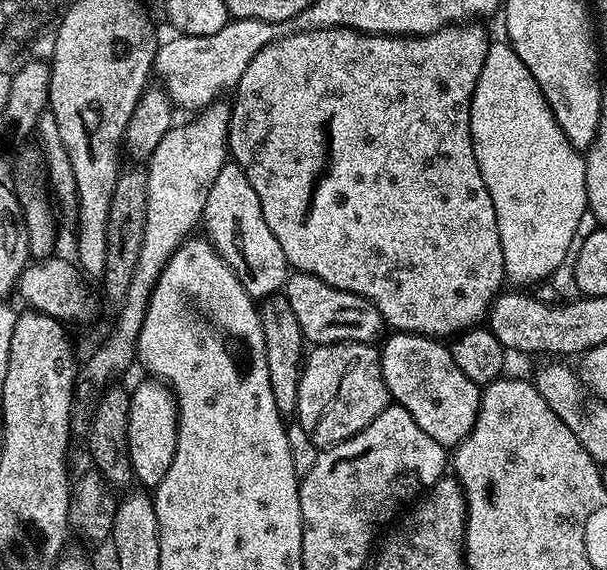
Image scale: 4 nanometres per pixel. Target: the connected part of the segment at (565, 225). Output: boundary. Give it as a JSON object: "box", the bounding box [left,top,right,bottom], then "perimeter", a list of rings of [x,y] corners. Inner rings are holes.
{"box":[469,40,589,287],"perimeter":[[[494,40],[487,51],[487,59],[483,59],[483,71],[479,71],[479,83],[475,83],[475,91],[469,108],[469,122],[471,123],[471,139],[475,147],[475,159],[479,163],[479,171],[483,175],[483,183],[487,183],[487,191],[491,195],[491,203],[495,207],[495,219],[499,223],[499,239],[503,247],[503,263],[505,264],[505,275],[510,282],[514,281],[517,287],[532,287],[544,282],[561,264],[570,256],[575,242],[578,240],[577,228],[581,220],[587,217],[589,200],[587,199],[587,175],[585,174],[585,157],[582,150],[576,149],[567,139],[567,135],[559,127],[547,99],[543,99],[543,91],[539,91],[539,83],[535,83],[535,75],[527,71],[527,63],[515,55],[513,48],[509,46],[508,40]]]}

